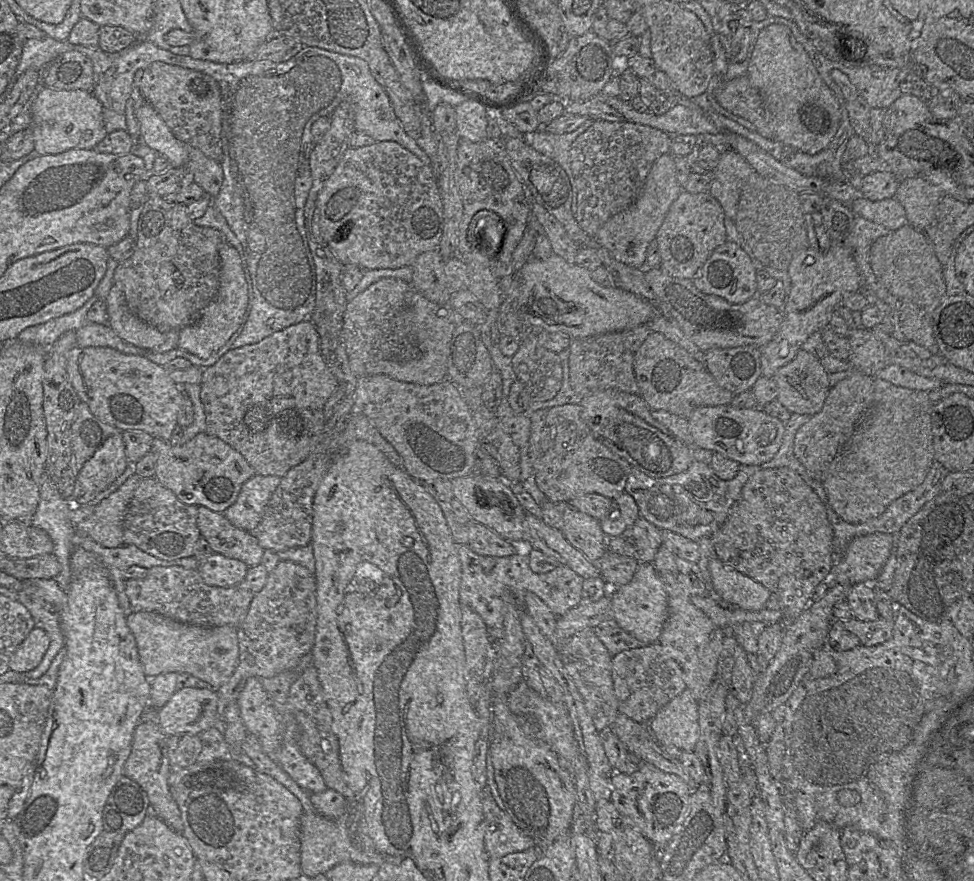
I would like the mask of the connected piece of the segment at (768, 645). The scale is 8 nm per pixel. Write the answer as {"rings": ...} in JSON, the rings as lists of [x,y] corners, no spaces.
{"rings":[[[773,623],[768,624],[762,634],[758,636],[758,651],[756,655],[748,653],[749,661],[757,675],[762,673],[776,656],[784,634],[785,628],[783,625],[781,623]]]}

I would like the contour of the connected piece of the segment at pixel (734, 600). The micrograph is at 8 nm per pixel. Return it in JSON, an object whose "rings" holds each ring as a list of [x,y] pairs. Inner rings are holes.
{"rings":[[[717,557],[710,561],[710,572],[715,590],[726,601],[744,610],[766,608],[771,593],[759,582],[724,565]]]}

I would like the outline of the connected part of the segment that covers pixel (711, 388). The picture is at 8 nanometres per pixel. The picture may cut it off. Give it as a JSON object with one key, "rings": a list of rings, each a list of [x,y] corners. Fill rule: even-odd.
{"rings":[[[651,332],[634,352],[634,373],[638,395],[652,411],[665,410],[688,419],[698,407],[730,404],[734,398],[732,392],[716,382],[701,360],[660,333]]]}

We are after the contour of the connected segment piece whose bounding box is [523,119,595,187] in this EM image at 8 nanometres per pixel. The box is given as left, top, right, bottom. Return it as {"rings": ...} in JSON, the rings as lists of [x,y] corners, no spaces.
{"rings":[[[589,119],[576,130],[564,134],[553,134],[544,129],[539,129],[531,134],[523,134],[523,136],[526,143],[533,149],[551,158],[564,169],[573,187],[573,177],[570,167],[570,148],[575,139],[593,125],[594,122],[594,120]]]}

